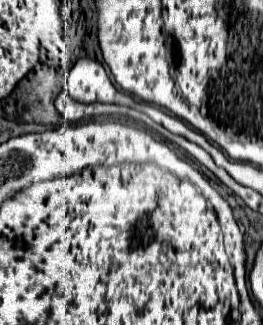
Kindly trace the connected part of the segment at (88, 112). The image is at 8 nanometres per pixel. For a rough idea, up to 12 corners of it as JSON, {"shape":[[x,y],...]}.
{"shape":[[67,91],[57,97],[57,109],[67,121],[93,115],[93,105],[71,99]]}

